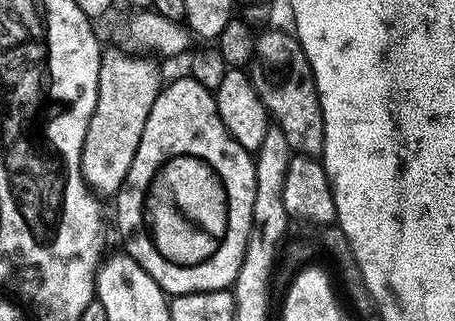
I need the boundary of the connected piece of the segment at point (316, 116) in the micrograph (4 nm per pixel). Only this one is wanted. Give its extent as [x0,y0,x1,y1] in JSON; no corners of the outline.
[249,28,325,157]

